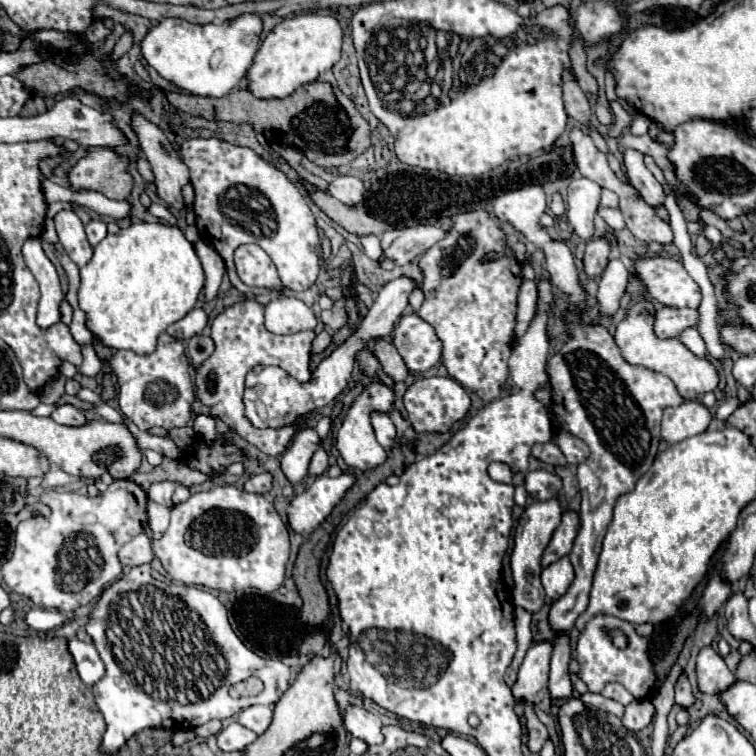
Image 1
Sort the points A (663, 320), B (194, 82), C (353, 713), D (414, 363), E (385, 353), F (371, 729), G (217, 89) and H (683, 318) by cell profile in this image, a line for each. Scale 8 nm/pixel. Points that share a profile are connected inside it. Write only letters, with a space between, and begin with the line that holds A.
A H
B G
C F
D
E

